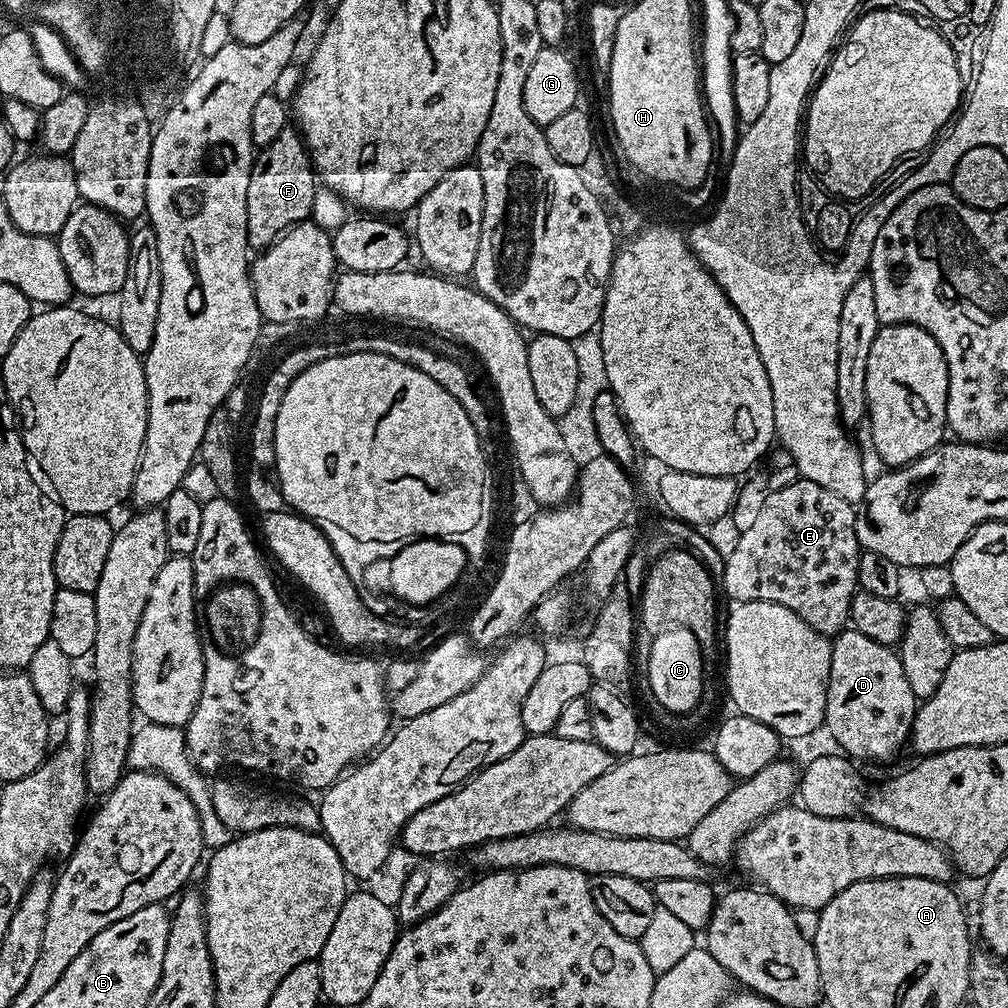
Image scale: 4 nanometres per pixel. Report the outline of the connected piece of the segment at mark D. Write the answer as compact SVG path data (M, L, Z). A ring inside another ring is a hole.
M845 630L832 640L824 724L841 753L856 762L890 759L909 743L917 707L914 690L906 682L906 670L902 670L899 655L889 645L874 642L874 638L855 630Z

